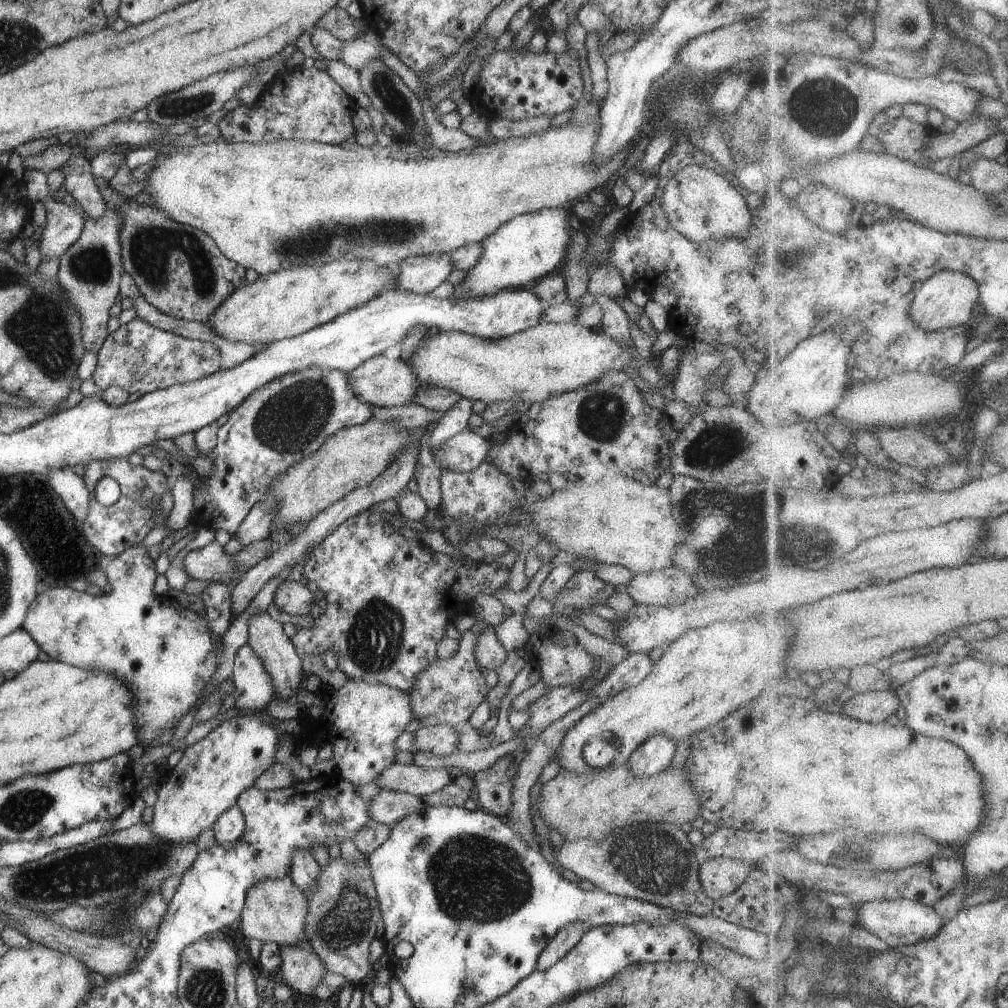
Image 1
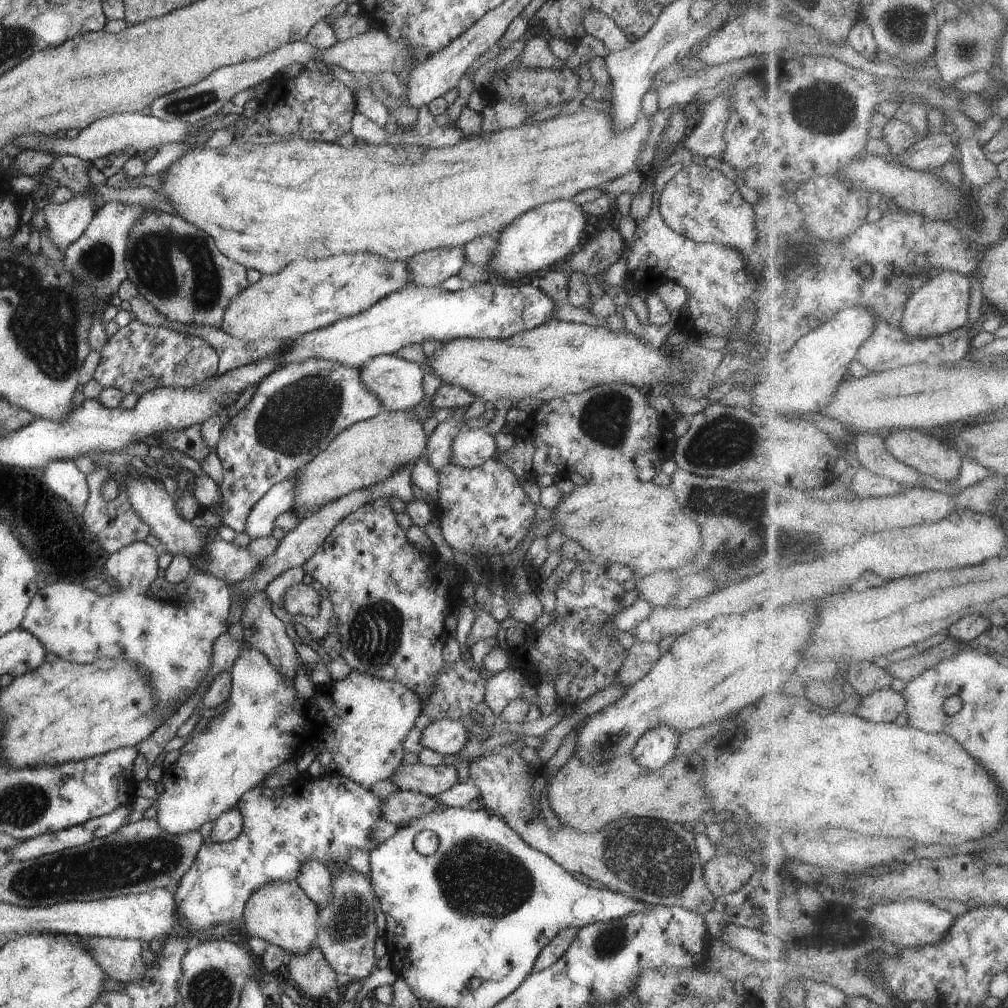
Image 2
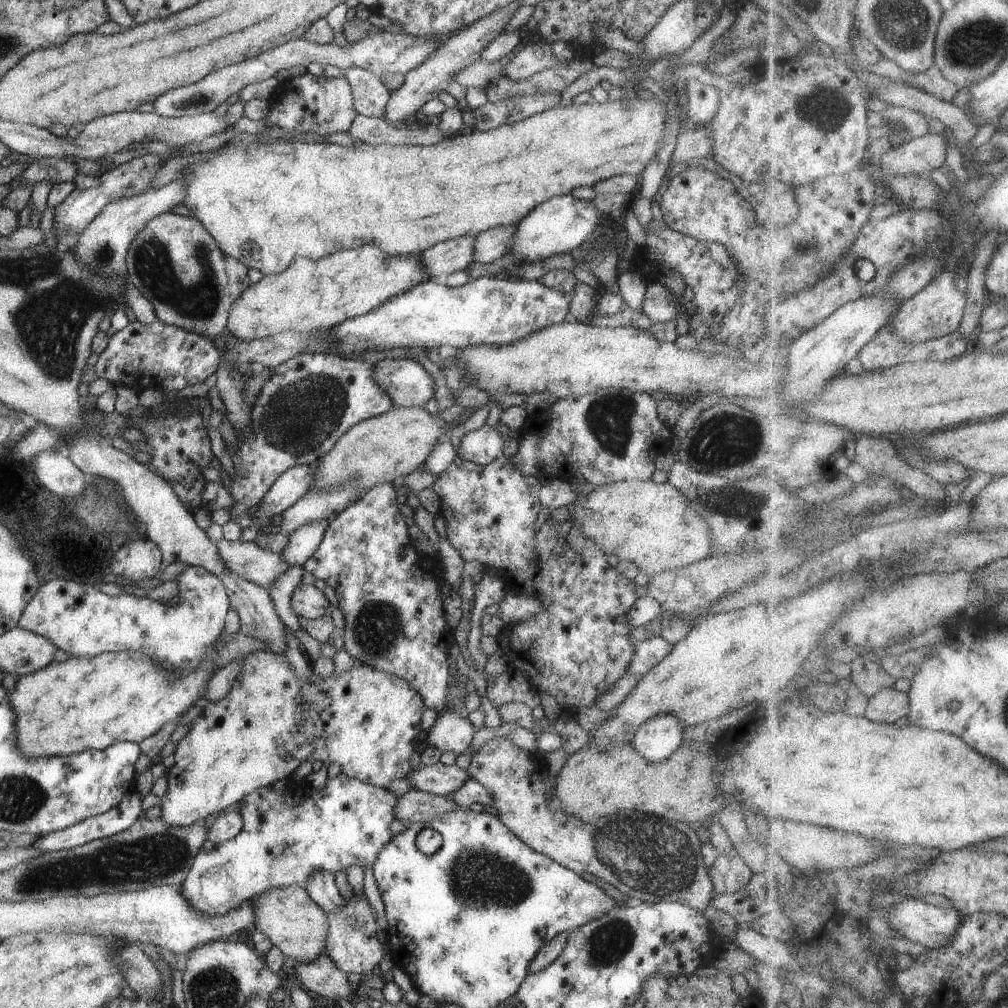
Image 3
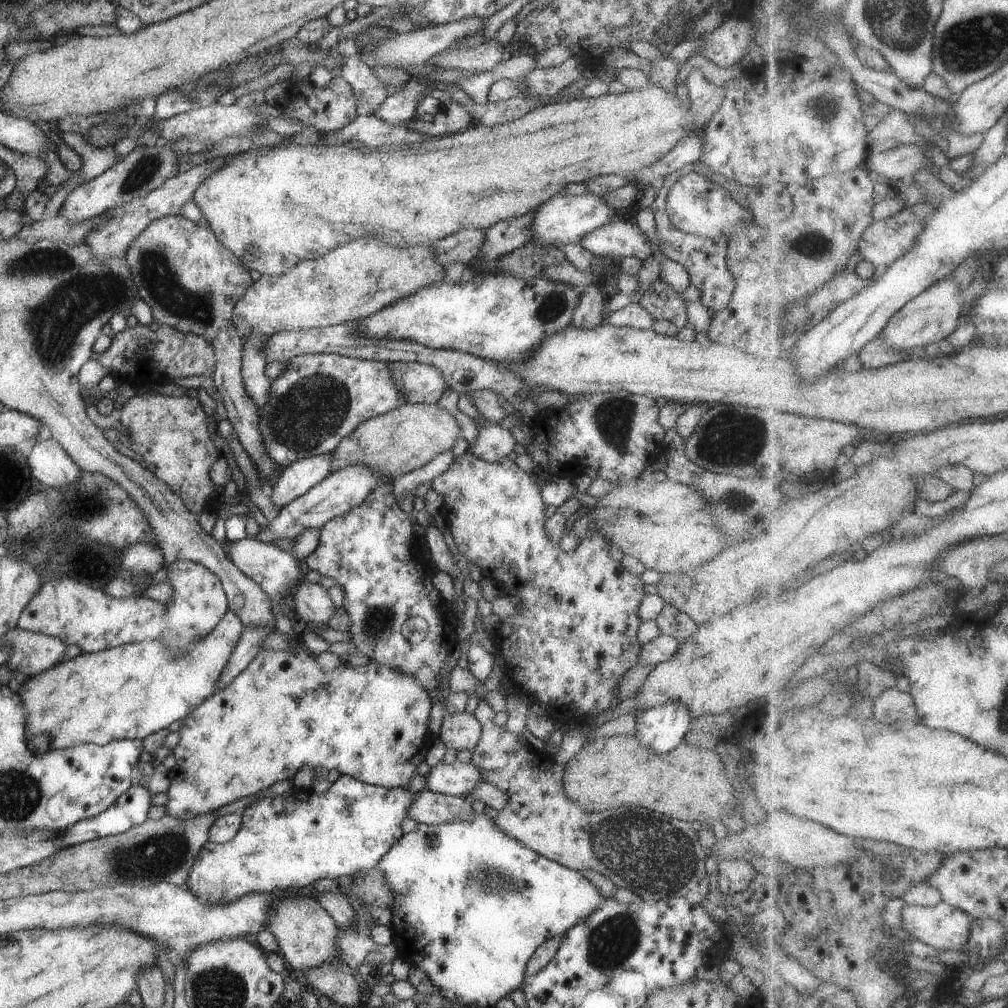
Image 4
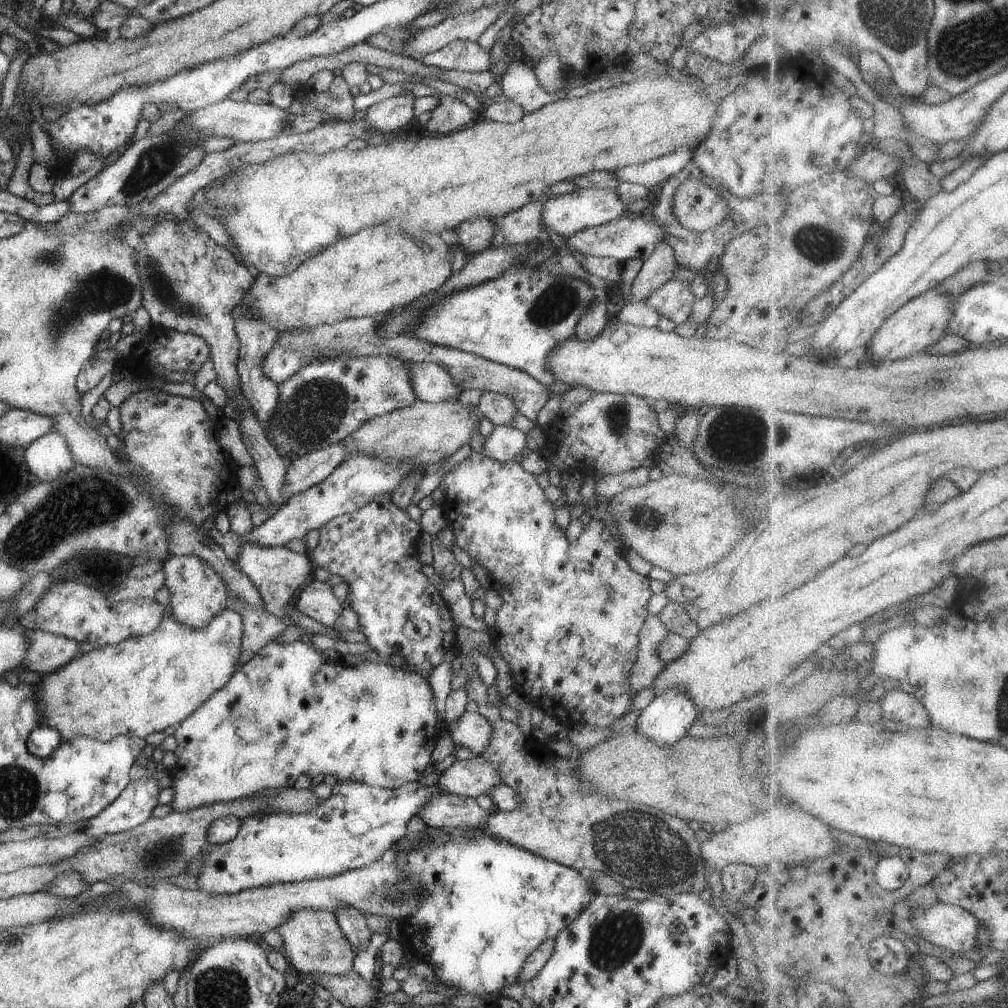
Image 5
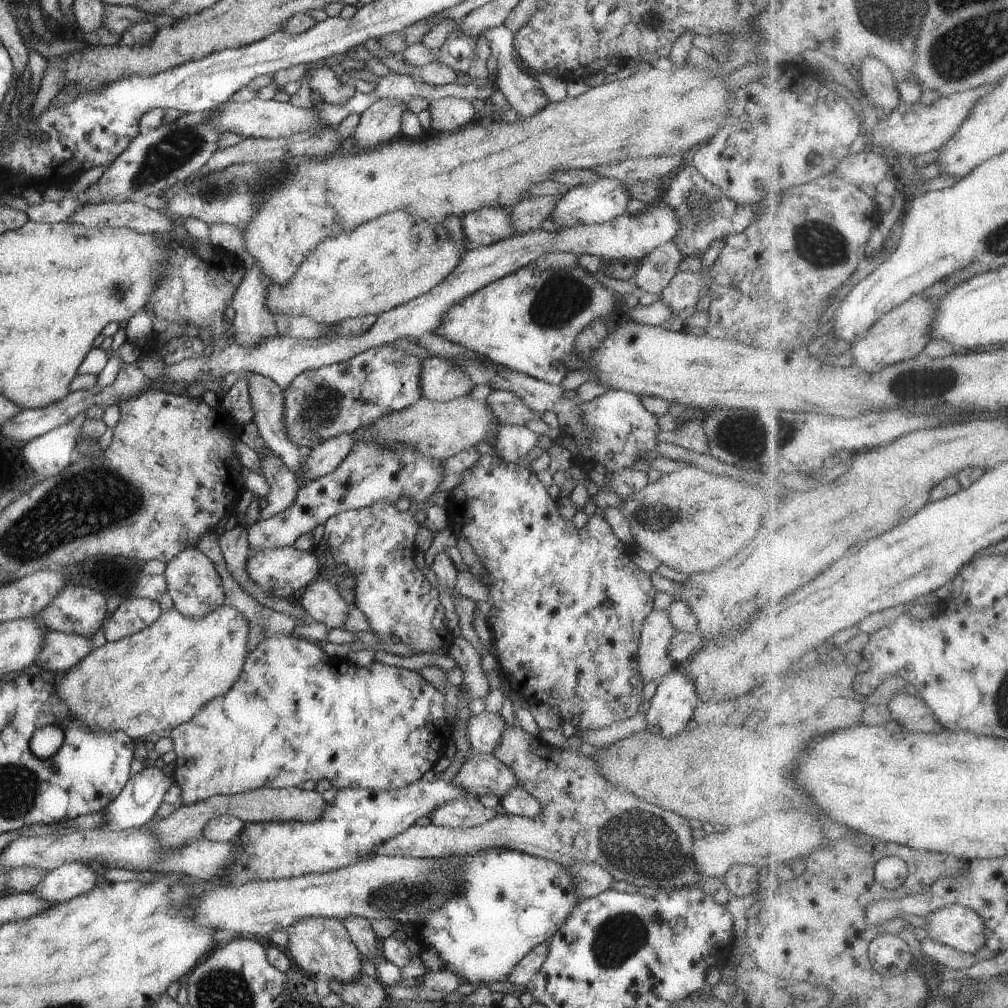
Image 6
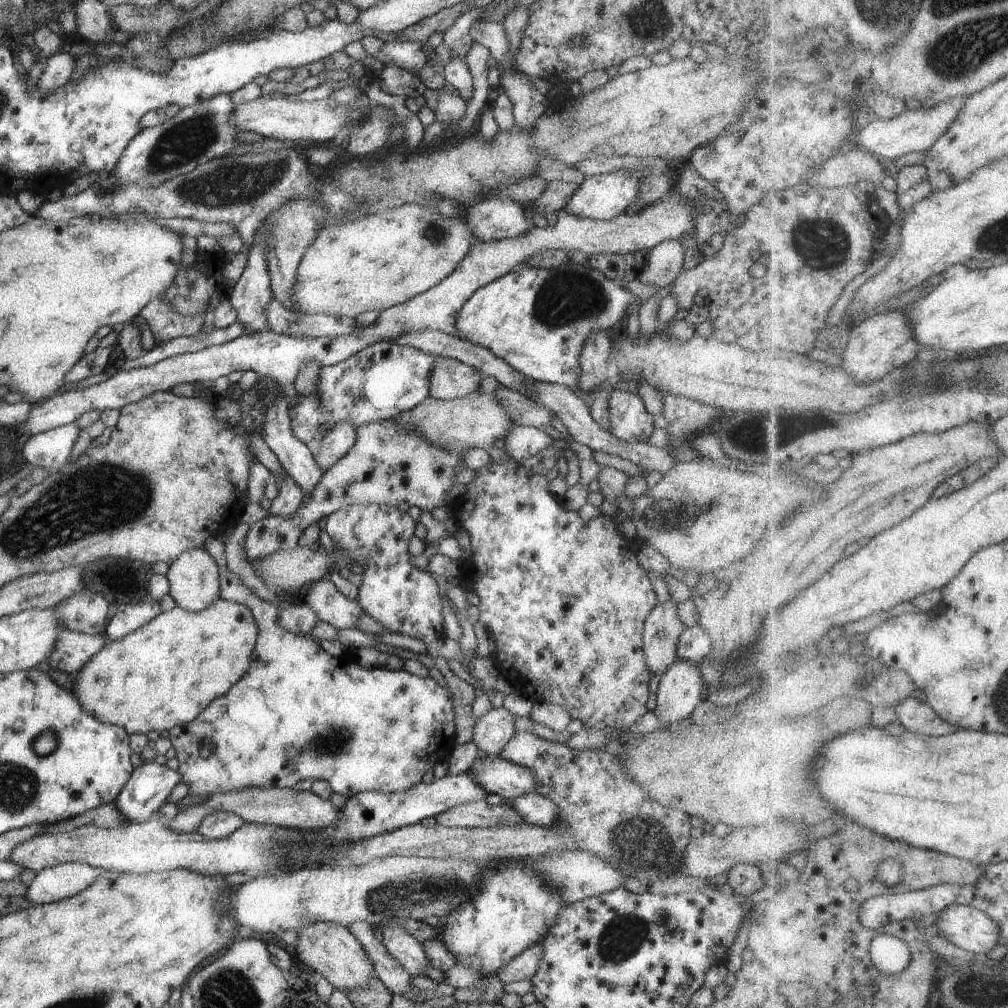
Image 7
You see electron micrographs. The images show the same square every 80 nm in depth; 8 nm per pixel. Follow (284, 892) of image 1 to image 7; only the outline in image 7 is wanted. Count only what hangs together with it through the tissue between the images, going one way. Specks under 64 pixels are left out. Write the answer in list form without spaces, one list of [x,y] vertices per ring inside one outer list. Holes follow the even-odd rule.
[[[320,921],[304,925],[296,931],[299,935],[298,943],[294,945],[295,960],[304,963],[314,973],[320,972],[334,989],[346,992],[365,987],[368,981],[375,976],[373,963],[368,960],[363,946],[347,926],[332,921]]]

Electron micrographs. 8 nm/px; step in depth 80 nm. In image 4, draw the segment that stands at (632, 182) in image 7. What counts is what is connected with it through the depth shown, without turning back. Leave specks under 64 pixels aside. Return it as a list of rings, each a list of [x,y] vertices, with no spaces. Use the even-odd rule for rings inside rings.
[[[584,192],[577,196],[556,194],[545,204],[541,204],[534,212],[531,240],[539,247],[544,246],[544,248],[578,243],[584,234],[609,223],[616,216],[616,208],[612,208],[612,204],[608,204],[606,200],[602,200],[602,197],[590,192]]]

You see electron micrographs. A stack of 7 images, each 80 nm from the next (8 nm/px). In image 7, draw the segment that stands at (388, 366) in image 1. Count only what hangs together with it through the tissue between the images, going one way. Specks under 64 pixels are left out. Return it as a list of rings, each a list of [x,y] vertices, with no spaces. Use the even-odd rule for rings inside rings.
[[[436,357],[429,376],[433,399],[459,399],[478,390],[483,376],[478,369],[446,357]]]

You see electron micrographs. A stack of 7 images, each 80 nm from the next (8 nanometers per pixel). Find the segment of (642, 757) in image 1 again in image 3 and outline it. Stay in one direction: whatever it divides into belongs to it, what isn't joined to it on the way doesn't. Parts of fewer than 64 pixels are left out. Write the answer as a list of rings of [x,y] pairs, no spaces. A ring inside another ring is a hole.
[[[656,715],[637,730],[631,745],[649,763],[670,758],[683,741],[684,726],[674,715]]]

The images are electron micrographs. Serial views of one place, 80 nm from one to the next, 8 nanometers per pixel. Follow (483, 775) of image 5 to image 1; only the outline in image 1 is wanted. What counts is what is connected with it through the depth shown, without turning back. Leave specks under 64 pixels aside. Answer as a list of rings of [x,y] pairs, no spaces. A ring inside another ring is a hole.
[[[399,763],[386,767],[376,778],[381,790],[398,791],[423,797],[439,791],[454,779],[456,772],[447,767],[429,769]]]

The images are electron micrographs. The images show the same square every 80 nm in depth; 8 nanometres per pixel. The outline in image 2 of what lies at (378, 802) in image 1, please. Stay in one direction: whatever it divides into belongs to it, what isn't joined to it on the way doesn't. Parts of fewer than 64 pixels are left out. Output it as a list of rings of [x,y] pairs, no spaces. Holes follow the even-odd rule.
[[[400,790],[384,799],[382,806],[384,820],[397,826],[407,824],[412,819],[417,819],[436,809],[444,809],[444,807],[434,797]]]

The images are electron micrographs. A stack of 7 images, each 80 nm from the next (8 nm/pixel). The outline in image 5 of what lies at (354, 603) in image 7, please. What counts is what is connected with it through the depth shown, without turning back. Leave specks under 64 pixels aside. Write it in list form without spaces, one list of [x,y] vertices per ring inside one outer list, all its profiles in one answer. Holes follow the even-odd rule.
[[[310,580],[303,587],[298,598],[294,598],[293,606],[312,620],[332,629],[338,616],[345,610],[334,596],[332,586],[322,581]]]

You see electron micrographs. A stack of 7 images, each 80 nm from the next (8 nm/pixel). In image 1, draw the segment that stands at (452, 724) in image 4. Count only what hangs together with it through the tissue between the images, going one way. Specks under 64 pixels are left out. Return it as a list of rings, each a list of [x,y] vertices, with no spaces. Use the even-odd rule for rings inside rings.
[[[446,725],[421,727],[413,732],[414,750],[431,752],[441,757],[449,755],[457,748],[458,734],[455,728]]]

